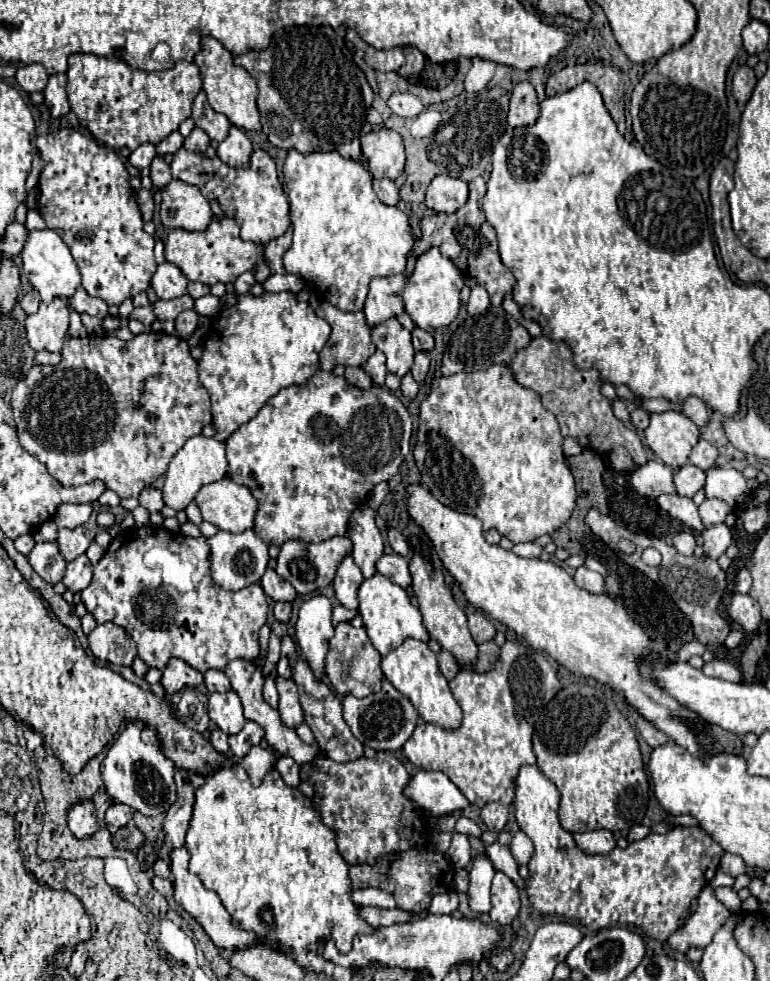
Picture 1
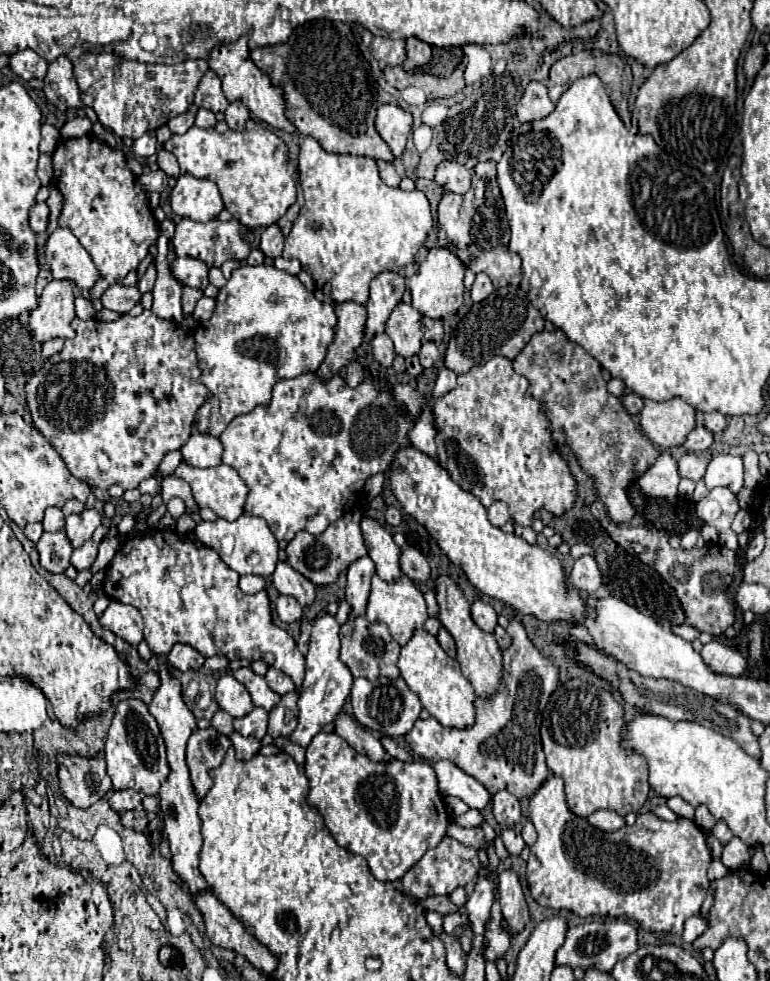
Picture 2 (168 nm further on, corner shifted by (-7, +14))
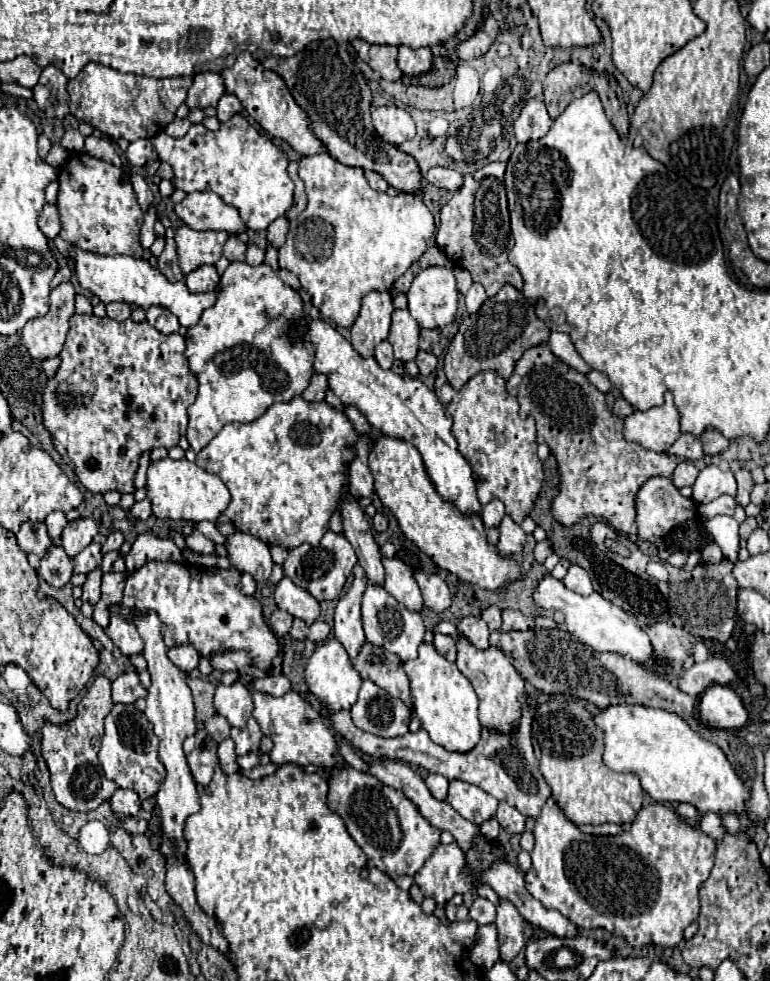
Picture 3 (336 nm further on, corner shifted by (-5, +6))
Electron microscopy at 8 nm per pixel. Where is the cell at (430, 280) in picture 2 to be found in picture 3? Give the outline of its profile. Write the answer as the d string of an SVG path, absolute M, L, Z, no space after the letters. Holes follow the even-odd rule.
M428 266L414 276L406 296L408 310L420 328L444 328L456 318L458 308L454 268Z

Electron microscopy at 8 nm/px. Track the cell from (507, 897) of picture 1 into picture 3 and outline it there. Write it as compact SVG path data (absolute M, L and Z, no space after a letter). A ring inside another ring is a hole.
M502 898L496 908L498 908L498 914L494 924L498 926L500 958L504 962L510 962L526 946L526 938L524 938L526 920L518 914L516 906L510 900Z

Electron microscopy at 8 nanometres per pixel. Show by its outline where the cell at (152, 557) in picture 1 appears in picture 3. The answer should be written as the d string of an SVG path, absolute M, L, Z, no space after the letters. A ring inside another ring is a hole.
M150 560L126 576L122 604L136 614L156 612L168 648L192 644L202 658L228 650L248 650L258 670L270 670L282 650L280 642L264 622L262 604L254 596L240 594L238 582L240 572L234 568L208 574L204 568L186 562Z

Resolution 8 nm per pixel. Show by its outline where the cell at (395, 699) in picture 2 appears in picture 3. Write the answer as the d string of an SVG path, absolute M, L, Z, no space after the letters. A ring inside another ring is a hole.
M368 680L362 682L350 714L360 730L382 738L404 736L412 718L412 710L400 698L392 698L386 690Z

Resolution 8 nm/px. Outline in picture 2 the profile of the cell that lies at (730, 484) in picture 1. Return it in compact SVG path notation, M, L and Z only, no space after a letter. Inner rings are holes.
M716 454L704 474L704 484L708 490L716 486L724 486L730 492L738 494L744 484L744 468L742 458L732 454Z

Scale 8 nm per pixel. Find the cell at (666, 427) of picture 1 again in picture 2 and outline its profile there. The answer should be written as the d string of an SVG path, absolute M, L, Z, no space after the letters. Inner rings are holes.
M672 398L666 402L644 400L644 408L640 412L640 430L652 440L652 444L660 448L676 448L686 440L694 426L696 412L682 398Z

